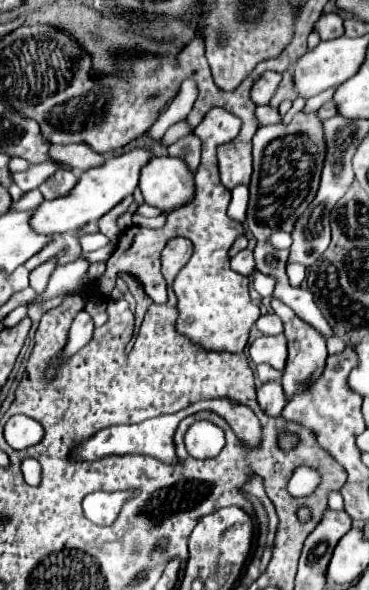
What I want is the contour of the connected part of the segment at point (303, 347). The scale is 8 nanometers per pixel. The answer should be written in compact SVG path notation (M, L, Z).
M273 298L271 300L271 308L273 312L283 320L285 326L285 338L287 338L287 348L289 348L289 358L287 358L287 366L283 370L283 390L287 398L293 398L295 394L303 392L311 382L315 382L315 378L319 378L323 374L325 368L325 360L327 360L327 346L323 336L319 336L319 332L315 332L309 324L303 324L303 320L299 320L295 316L295 312L291 312L291 308L287 308L281 300Z

